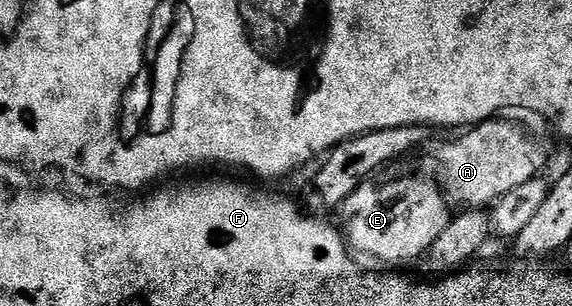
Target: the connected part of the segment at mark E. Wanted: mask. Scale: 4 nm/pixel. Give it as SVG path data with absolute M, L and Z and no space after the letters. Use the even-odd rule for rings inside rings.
M414 170L386 173L379 173L373 180L361 182L356 192L352 192L340 207L340 214L347 218L344 237L349 249L359 259L375 258L390 266L386 268L402 268L405 262L414 262L418 257L421 259L429 255L440 232L448 228L452 210L442 187L429 173L417 174ZM382 192L391 192L398 198L382 196Z

